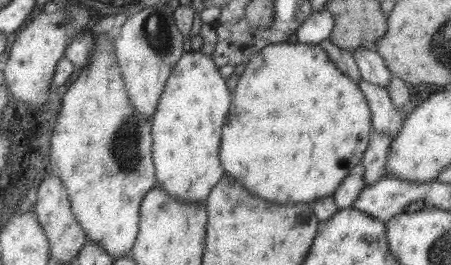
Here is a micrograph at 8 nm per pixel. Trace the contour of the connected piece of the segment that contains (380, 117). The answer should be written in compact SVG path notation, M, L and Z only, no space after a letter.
M365 79L358 80L358 87L369 103L374 129L377 132L390 134L391 140L395 140L395 135L401 130L405 116L392 103L389 91Z

